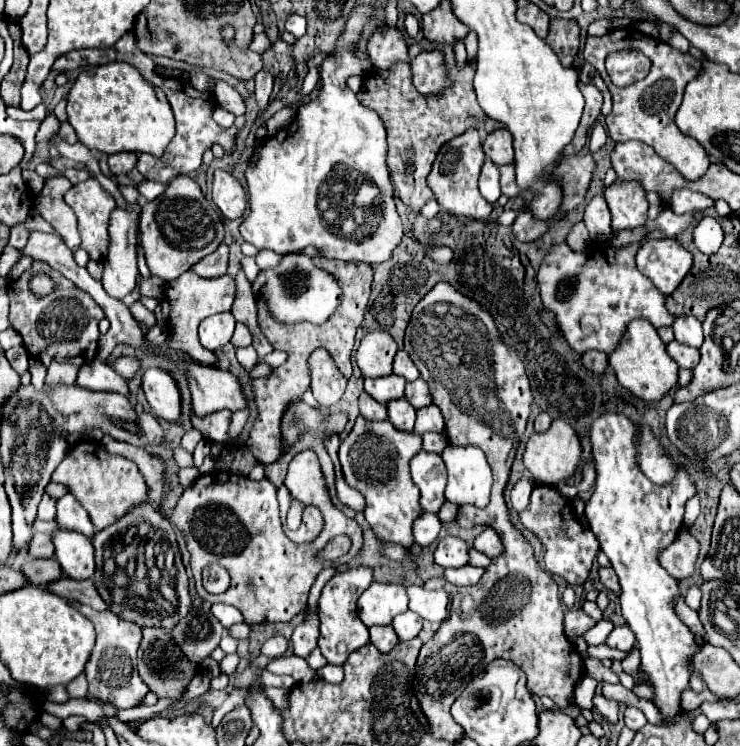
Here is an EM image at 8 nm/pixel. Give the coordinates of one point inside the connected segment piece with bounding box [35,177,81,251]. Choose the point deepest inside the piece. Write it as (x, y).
(55, 211)

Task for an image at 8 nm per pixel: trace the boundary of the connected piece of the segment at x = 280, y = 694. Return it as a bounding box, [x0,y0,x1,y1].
[267,687,289,711]

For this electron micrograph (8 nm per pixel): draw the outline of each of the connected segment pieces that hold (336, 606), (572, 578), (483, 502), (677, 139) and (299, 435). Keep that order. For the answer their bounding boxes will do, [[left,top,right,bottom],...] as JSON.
[[319,567,373,665],[521,487,599,585],[441,445,493,509],[583,25,709,181],[263,399,355,517]]

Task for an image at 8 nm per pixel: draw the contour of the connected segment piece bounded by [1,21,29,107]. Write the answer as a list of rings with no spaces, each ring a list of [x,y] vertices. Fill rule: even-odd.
[[[9,21],[7,27],[15,29],[15,63],[13,63],[11,71],[5,75],[5,79],[1,83],[1,97],[3,97],[7,107],[19,107],[21,87],[23,87],[25,75],[27,75],[29,55],[27,55],[23,43],[21,43],[21,27],[15,21]]]

